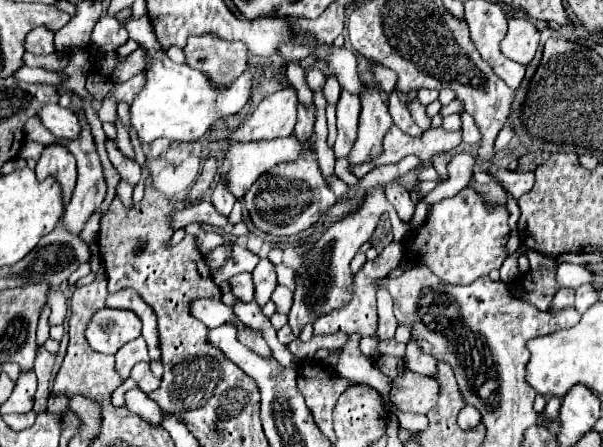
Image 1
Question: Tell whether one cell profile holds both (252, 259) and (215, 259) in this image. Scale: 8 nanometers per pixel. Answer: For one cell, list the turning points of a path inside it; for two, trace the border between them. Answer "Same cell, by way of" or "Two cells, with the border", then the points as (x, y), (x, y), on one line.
Two cells, with the border (213, 272), (217, 271), (225, 263), (225, 260), (227, 260), (227, 258), (229, 258), (229, 256), (231, 255), (232, 242)

